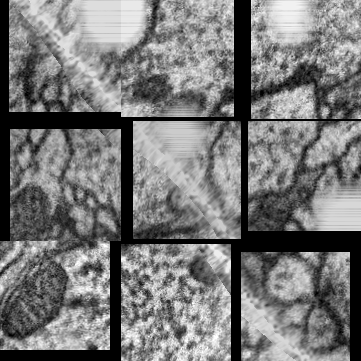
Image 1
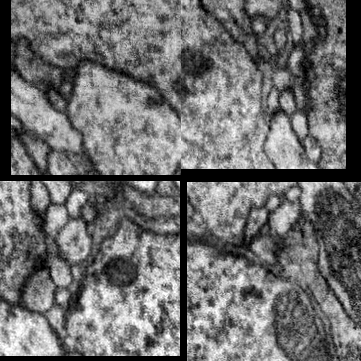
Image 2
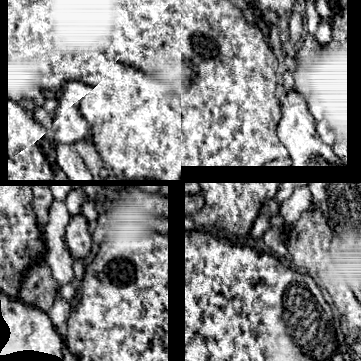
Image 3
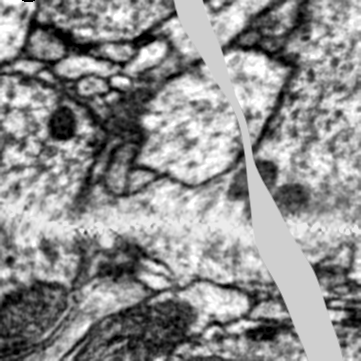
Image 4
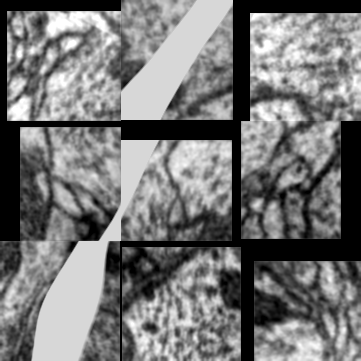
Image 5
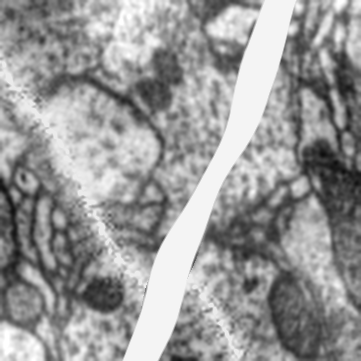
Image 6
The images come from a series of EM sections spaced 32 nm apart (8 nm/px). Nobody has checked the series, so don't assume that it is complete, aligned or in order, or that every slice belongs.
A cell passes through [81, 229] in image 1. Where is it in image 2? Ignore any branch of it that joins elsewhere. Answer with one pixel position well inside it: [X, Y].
[281, 220]

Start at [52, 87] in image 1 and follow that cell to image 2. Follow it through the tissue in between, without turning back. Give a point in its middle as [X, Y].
[288, 105]

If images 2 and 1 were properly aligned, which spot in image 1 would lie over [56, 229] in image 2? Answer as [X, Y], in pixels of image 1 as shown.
[309, 265]

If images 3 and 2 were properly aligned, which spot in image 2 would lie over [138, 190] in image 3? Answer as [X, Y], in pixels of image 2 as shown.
[137, 192]

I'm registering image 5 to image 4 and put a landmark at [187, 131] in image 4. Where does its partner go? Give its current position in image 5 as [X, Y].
[217, 177]

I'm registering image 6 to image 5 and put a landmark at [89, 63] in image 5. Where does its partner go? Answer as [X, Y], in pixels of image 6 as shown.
[208, 70]

